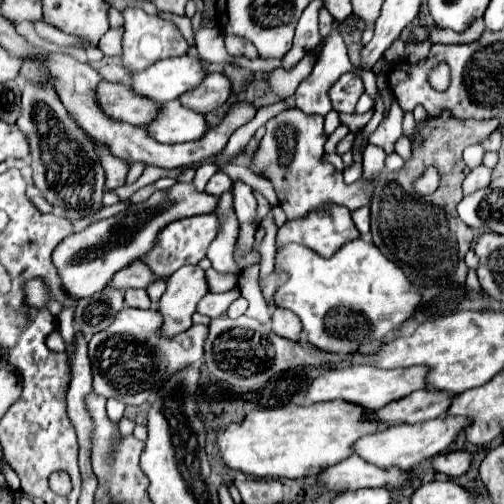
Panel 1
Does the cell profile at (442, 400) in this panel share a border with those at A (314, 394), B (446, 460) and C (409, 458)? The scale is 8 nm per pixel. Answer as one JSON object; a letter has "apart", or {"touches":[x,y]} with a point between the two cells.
{"A":{"touches":[397,399]},"B":"apart","C":{"touches":[416,423]}}

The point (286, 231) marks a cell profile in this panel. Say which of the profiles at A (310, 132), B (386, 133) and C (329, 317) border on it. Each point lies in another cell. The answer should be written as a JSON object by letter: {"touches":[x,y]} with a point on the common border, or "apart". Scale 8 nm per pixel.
{"A":{"touches":[319,209]},"B":"apart","C":{"touches":[314,250]}}

